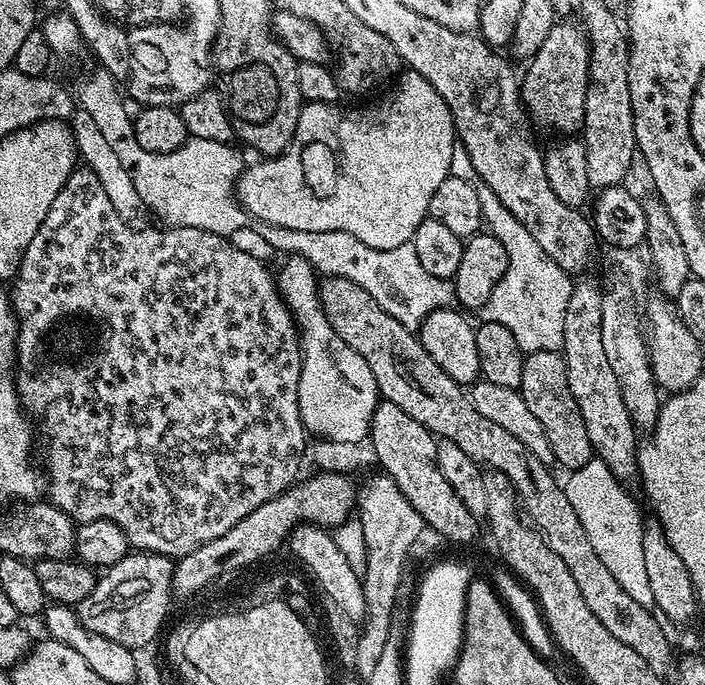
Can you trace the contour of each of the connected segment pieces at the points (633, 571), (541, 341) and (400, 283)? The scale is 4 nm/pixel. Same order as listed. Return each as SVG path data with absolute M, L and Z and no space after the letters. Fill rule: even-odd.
M599 458L569 471L567 476L568 481L565 479L562 484L564 493L570 498L570 506L574 506L574 514L578 514L578 522L582 522L582 530L586 530L586 538L590 538L590 546L594 546L594 554L598 554L598 558L604 556L608 564L616 564L620 580L624 580L624 584L636 584L636 592L640 592L640 588L644 588L646 566L640 568L642 552L636 552L637 501L628 497L624 489L627 487ZM608 548L624 548L624 552L608 552ZM612 556L616 556L616 560L612 560Z
M542 246L538 247L538 250L540 250L540 254L544 256L544 260L546 260L546 262L550 264L550 270L548 270L548 272L544 270L544 278L540 278L540 272L538 272L538 278L532 278L532 276L530 276L530 274L526 274L526 272L524 272L524 274L522 274L522 272L518 272L518 268L516 268L514 264L511 264L512 257L510 256L512 252L507 252L506 274L504 274L502 278L499 280L498 284L494 286L494 291L492 294L490 294L490 298L488 299L487 303L485 303L483 307L481 307L478 310L478 314L479 316L481 315L480 318L483 321L498 322L499 325L506 326L506 328L510 330L512 334L514 334L515 341L518 342L519 348L522 349L526 354L530 352L541 352L542 350L550 350L551 352L557 352L563 349L564 340L565 340L565 335L563 333L563 323L566 318L566 307L567 307L567 303L569 302L570 294L572 293L572 285L574 283L573 279L571 278L571 275L568 272L562 270L562 268L558 266L558 264L554 262L554 260L550 258L548 254L546 254Z
M257 223L255 228L270 242L276 254L284 252L288 256L300 256L309 260L313 269L321 275L346 278L362 286L362 290L366 290L366 294L370 294L370 298L374 298L374 302L378 302L386 314L398 318L398 322L407 328L419 329L423 320L434 310L451 308L456 304L453 281L428 274L422 262L418 262L418 254L410 242L394 246L394 250L374 250L366 246L366 242L358 242L354 234L346 234L342 230L307 232L261 223Z

